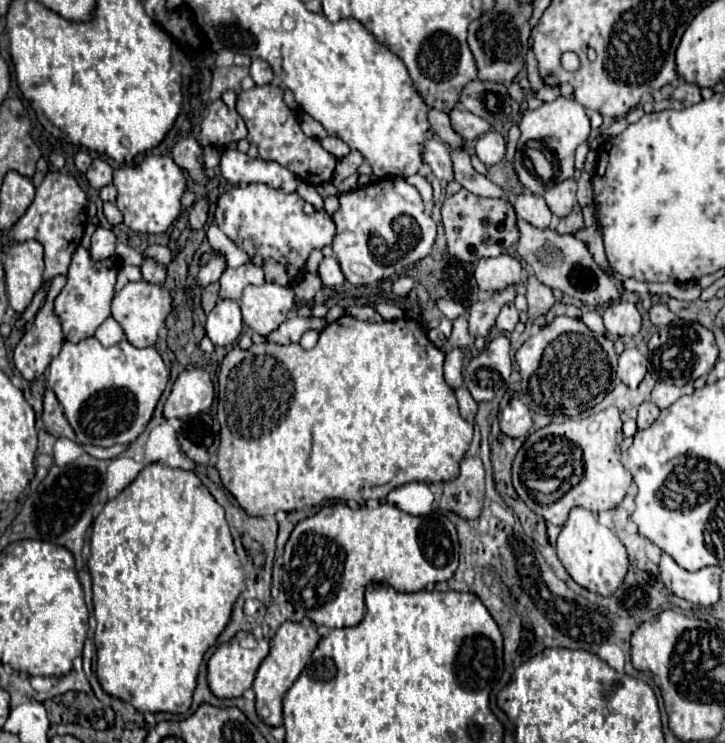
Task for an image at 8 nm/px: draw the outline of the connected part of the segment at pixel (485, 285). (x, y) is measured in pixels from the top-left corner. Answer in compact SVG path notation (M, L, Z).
M507 253L481 259L475 263L475 279L483 291L497 291L517 285L521 281L521 263Z

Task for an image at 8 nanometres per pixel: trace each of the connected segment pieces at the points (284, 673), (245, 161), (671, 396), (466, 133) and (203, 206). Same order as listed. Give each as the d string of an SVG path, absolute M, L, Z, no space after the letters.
M287 621L279 627L277 635L271 639L271 651L263 659L255 681L253 681L253 691L257 695L257 715L263 719L265 725L269 727L279 727L283 725L283 711L281 711L281 699L287 693L287 689L295 683L307 661L311 659L313 649L319 643L319 633L315 624L302 624Z
M225 149L219 167L221 175L233 185L265 183L283 193L293 193L299 187L297 177L279 163L249 159L245 153L239 153L237 149Z
M657 383L653 387L651 393L651 401L659 407L659 409L667 409L673 401L677 401L681 395L689 395L693 393L693 385L683 385L683 387L675 387L675 385L667 385L667 383Z
M455 107L449 113L449 117L451 117L453 131L457 135L461 135L463 141L479 139L481 135L485 135L491 129L491 125L483 117L477 117L477 115L473 115L473 113L469 113L469 111L461 109L461 107Z
M199 197L195 203L193 203L193 209L189 213L189 225L191 229L201 229L207 221L207 211L209 211L209 203L205 197Z

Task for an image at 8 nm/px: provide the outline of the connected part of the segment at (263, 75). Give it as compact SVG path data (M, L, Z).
M255 59L255 61L251 63L249 71L251 71L251 77L253 77L253 81L255 81L257 85L267 85L267 83L271 83L271 79L273 79L273 71L271 71L269 63L263 61L263 59Z

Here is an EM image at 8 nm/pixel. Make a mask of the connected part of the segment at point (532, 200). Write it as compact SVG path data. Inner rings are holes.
M523 191L513 199L513 207L517 211L517 217L525 219L527 223L531 223L539 229L545 229L551 223L553 215L551 215L551 211L549 211L549 207L541 195Z

